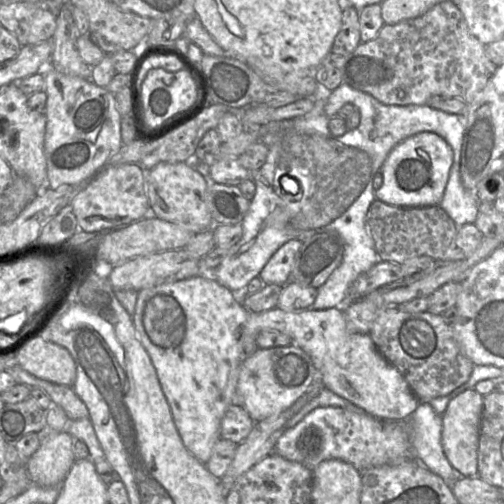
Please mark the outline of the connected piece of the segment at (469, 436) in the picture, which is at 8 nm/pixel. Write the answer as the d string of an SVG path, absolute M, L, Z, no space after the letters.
M469 388L453 398L442 414L441 442L444 454L453 468L464 477L478 476L477 455L483 398L474 388Z

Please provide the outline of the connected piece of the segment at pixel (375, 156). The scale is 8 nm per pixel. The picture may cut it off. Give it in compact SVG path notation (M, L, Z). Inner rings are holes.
M342 82L333 91L326 93L327 100L324 114L308 119L296 117L289 120L270 122L265 126L246 127L244 131L260 132L260 142L268 147L269 153L264 165L257 171L252 172L252 180L255 183L256 191L242 221L243 232L240 241L228 250L227 256L217 268L202 273L201 277L214 280L234 293L241 293L253 278L259 276L269 259L287 241L297 239L304 242L318 233L336 231L344 241L343 259L326 283L317 289L317 296L311 309L343 309L344 304L356 301L349 298L352 283L362 273L381 261L366 222L368 209L376 200L373 178L377 173L381 173L384 161L396 145L420 132L438 134L445 139L453 150L453 164L443 198L438 206L446 212L458 227L473 224L476 221L478 198L474 192L463 186L460 176L460 153L467 123L465 114L451 114L428 105L385 105L370 94L354 89L345 82ZM347 103L358 109L360 123L357 128L347 130L344 135L339 137L334 137L329 131L329 119L334 117L339 109Z

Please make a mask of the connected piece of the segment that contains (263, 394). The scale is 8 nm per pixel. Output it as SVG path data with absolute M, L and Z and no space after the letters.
M295 344L257 349L239 367L237 395L254 422L264 420L292 406L317 377L310 356Z

